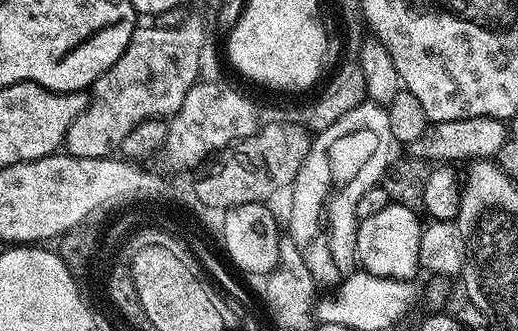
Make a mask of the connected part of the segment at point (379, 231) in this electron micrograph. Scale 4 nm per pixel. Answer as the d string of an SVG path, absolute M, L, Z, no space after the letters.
M392 203L385 211L369 215L369 219L359 222L355 236L355 256L362 272L393 281L411 281L415 272L420 272L419 252L423 225L419 217L407 203Z

